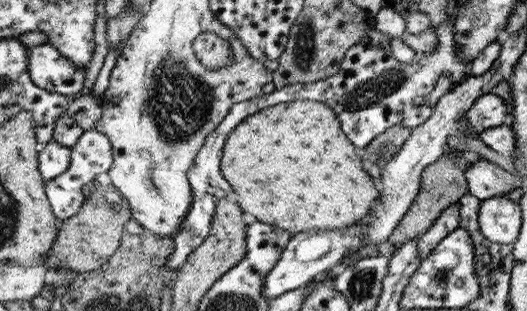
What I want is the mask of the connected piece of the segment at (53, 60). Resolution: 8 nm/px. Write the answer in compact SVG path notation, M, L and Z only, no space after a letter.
M48 43L40 44L29 48L29 66L30 77L43 90L65 94L69 98L77 95L83 88L85 80L85 70L80 66L75 66L68 58Z

